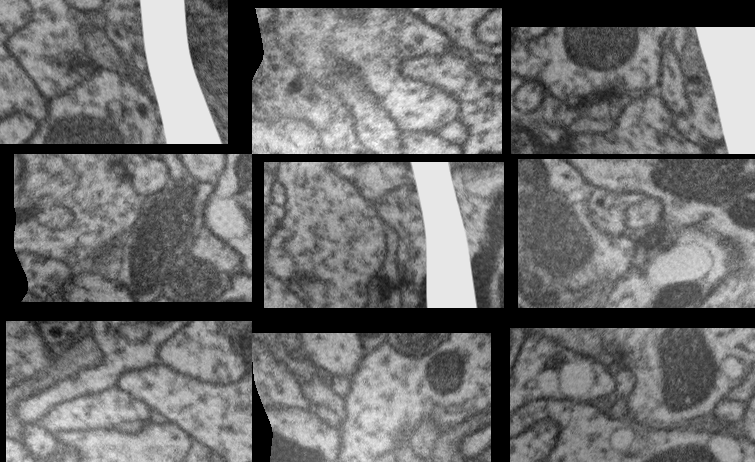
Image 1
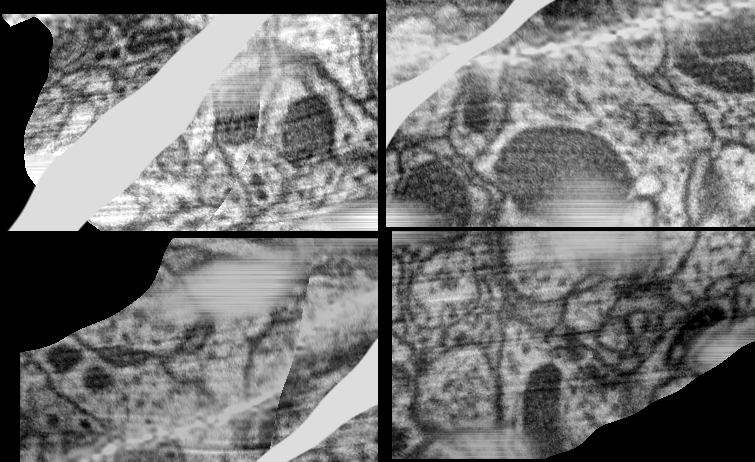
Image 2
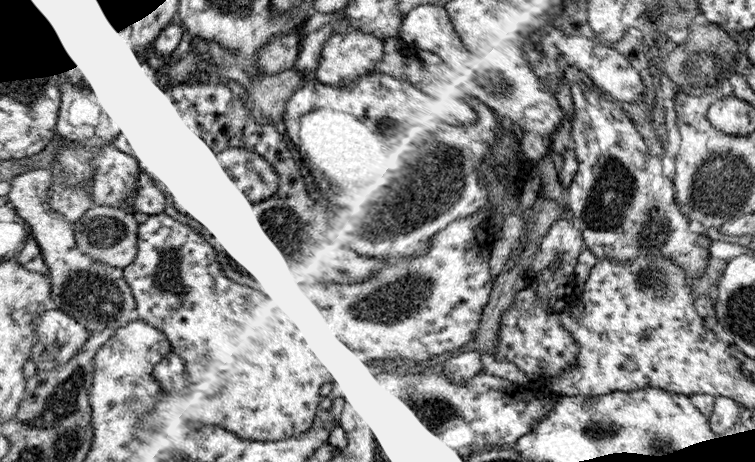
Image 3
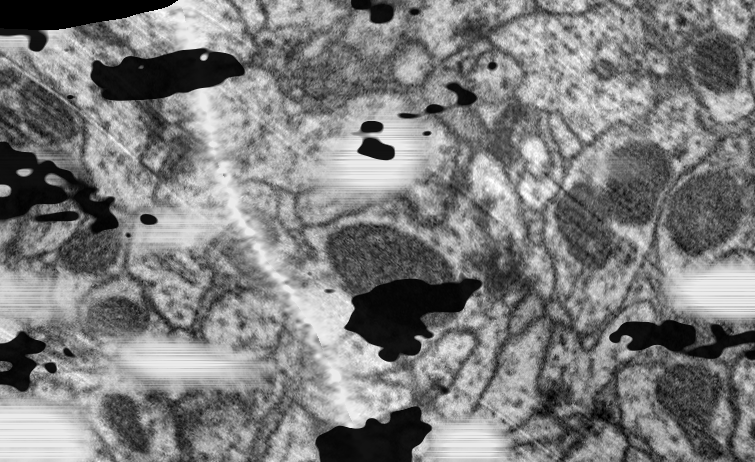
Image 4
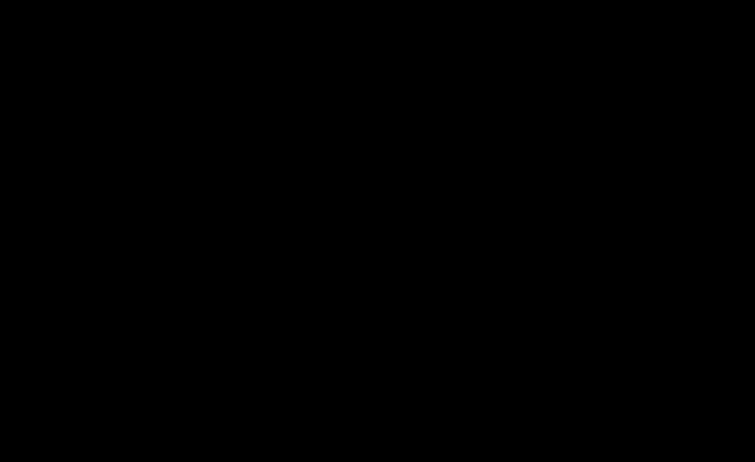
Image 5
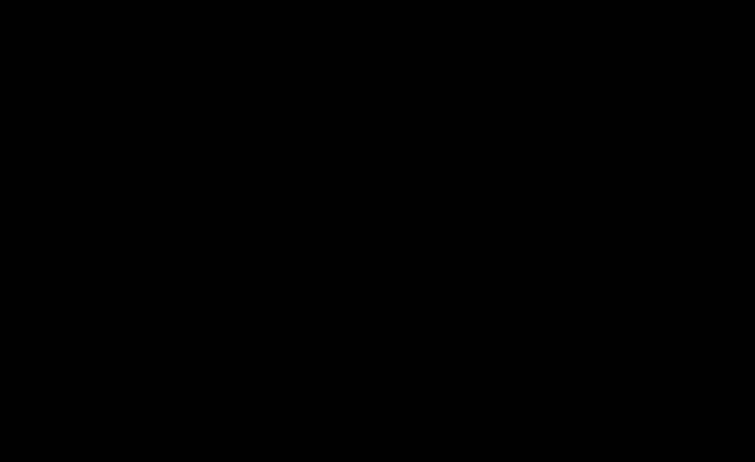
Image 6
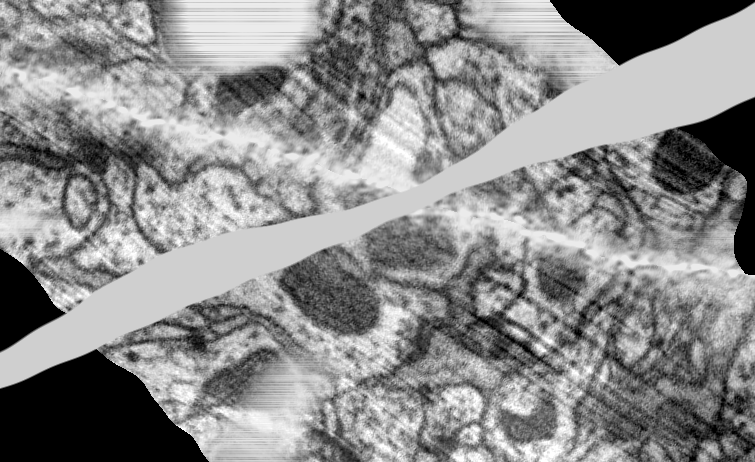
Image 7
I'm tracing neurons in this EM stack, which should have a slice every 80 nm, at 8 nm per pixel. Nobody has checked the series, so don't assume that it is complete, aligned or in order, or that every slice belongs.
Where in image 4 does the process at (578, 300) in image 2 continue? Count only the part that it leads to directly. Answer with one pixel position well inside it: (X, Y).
(369, 401)

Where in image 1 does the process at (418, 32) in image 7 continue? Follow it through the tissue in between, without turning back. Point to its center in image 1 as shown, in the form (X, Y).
(109, 411)

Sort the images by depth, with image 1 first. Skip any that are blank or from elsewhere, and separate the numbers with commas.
1, 7, 3, 4, 2

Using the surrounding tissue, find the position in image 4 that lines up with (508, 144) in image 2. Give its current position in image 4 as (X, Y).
(355, 226)

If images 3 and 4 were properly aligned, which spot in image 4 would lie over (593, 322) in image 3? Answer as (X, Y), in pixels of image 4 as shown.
(557, 87)

